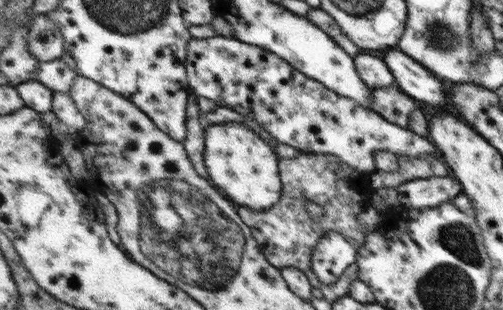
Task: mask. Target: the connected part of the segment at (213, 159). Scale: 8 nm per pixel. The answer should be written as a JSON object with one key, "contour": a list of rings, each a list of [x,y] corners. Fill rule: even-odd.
{"contour":[[[237,122],[203,125],[203,163],[207,178],[225,192],[238,207],[266,211],[276,205],[281,195],[276,156],[256,132]]]}

